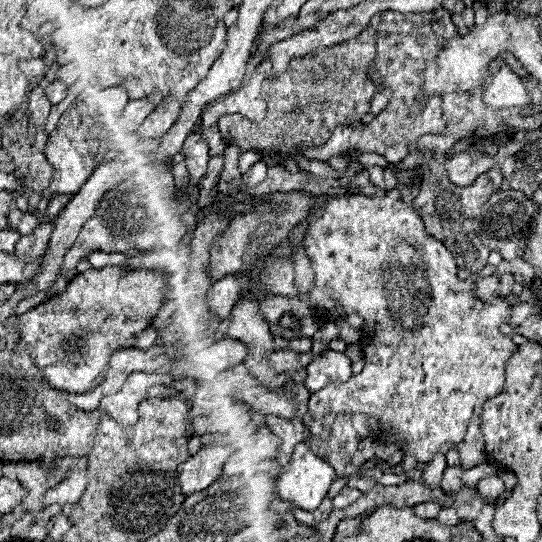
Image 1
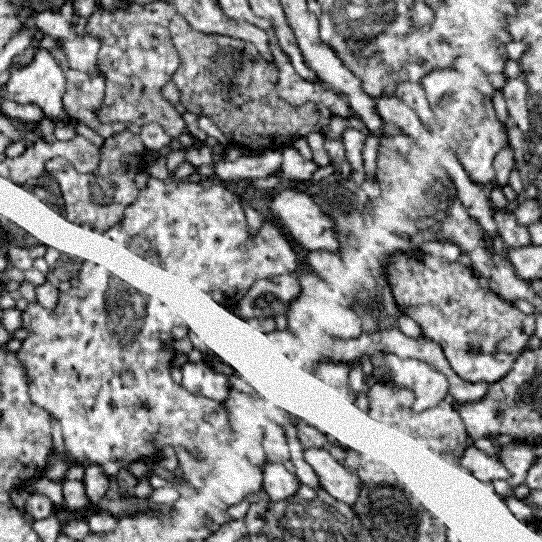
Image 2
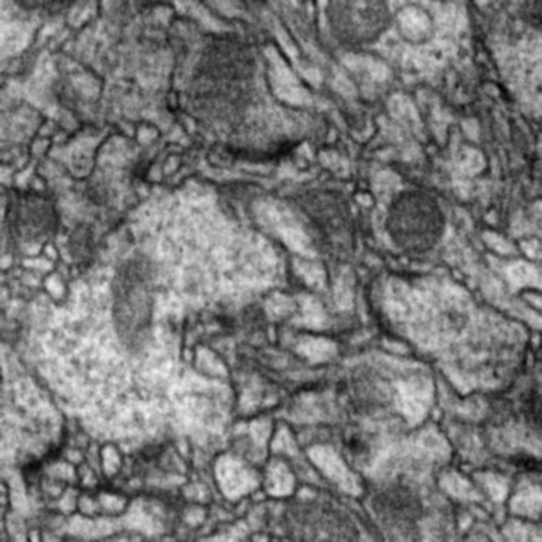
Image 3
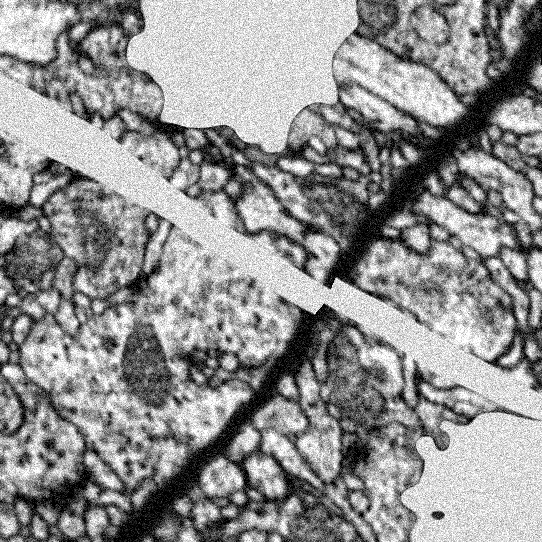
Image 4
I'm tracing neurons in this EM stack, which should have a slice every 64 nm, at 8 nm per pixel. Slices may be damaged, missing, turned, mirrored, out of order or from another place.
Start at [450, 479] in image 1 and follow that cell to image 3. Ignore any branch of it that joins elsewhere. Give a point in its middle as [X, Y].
[89, 482]

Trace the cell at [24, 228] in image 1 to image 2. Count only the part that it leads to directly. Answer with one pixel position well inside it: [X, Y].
[530, 211]

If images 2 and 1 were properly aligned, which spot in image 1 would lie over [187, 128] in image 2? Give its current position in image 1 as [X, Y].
[360, 140]

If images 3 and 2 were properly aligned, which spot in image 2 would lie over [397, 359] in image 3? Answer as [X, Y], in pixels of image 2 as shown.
[410, 339]

